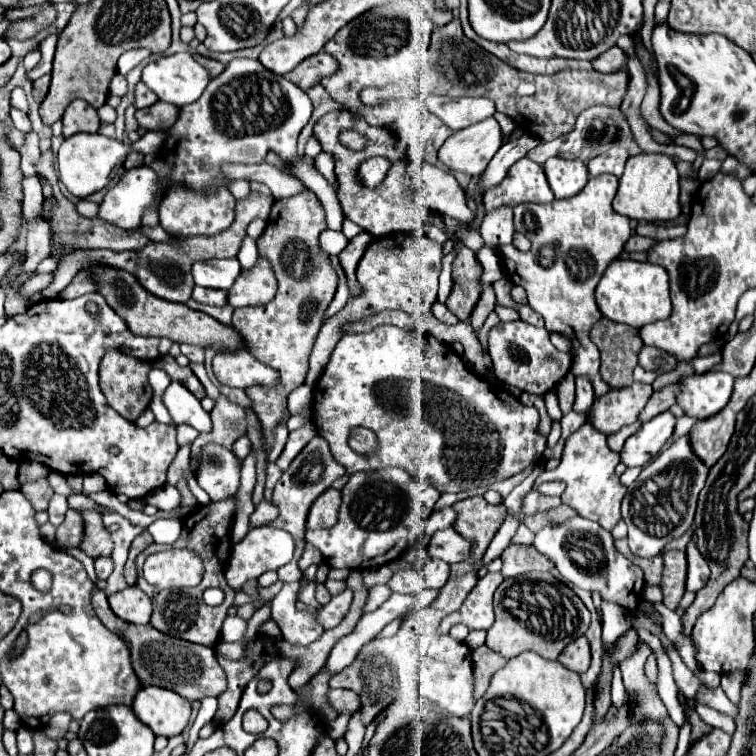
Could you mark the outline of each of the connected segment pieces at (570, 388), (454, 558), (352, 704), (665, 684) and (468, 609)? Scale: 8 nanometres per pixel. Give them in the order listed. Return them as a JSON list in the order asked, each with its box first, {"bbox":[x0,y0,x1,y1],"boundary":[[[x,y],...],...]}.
[{"bbox":[556,374,574,414],"boundary":[[[566,374],[564,380],[558,384],[556,396],[560,400],[562,414],[568,414],[572,410],[572,404],[574,404],[574,376],[572,374]]]},{"bbox":[426,528,468,564],"boundary":[[[448,528],[448,530],[434,532],[426,550],[428,556],[452,564],[452,562],[462,562],[468,556],[468,542],[464,542],[464,538],[456,534],[456,530]]]},{"bbox":[328,688,360,712],"boundary":[[[348,688],[330,690],[328,698],[330,698],[330,704],[338,712],[356,712],[360,708],[360,696],[354,690],[348,690]]]},{"bbox":[638,630,684,726],"boundary":[[[638,630],[638,634],[640,634],[640,638],[644,638],[648,642],[648,646],[652,648],[652,652],[658,658],[658,670],[660,670],[658,672],[658,692],[660,692],[662,702],[668,708],[668,714],[672,714],[674,722],[680,726],[684,712],[682,712],[682,704],[680,704],[680,698],[678,698],[676,680],[674,680],[674,674],[672,674],[672,662],[670,662],[668,654],[664,652],[664,648],[662,648],[662,644],[656,636],[652,636],[646,630]]]},{"bbox":[438,572,504,634],"boundary":[[[502,572],[484,574],[478,580],[478,584],[474,586],[474,590],[468,594],[468,598],[464,600],[462,608],[456,610],[454,614],[446,616],[440,622],[438,634],[448,634],[448,630],[458,622],[466,624],[470,630],[474,630],[474,628],[488,630],[488,626],[492,626],[495,619],[493,609],[494,590],[500,586],[502,580],[504,580]]]}]

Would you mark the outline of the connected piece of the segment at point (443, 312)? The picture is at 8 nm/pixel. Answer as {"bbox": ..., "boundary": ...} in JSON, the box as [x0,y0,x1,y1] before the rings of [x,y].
{"bbox":[432,302,458,324],"boundary":[[[434,302],[432,314],[434,314],[440,322],[444,322],[444,324],[458,324],[458,318],[456,318],[456,316],[446,308],[446,304],[442,304],[442,302]]]}

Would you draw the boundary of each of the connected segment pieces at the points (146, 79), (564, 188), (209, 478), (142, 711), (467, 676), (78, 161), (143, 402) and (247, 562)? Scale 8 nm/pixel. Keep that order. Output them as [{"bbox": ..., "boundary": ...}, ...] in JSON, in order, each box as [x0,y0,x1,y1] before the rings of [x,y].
[{"bbox":[142,52,210,108],"boundary":[[[178,52],[148,62],[142,70],[142,82],[158,96],[158,100],[180,108],[202,96],[210,76],[190,52]]]},{"bbox":[544,158,588,198],"boundary":[[[550,158],[544,164],[544,170],[556,198],[576,196],[588,182],[588,168],[582,160]]]},{"bbox":[196,442,240,500],"boundary":[[[208,442],[206,446],[202,446],[198,460],[196,460],[196,480],[198,480],[200,488],[208,492],[210,500],[230,498],[240,488],[240,460],[226,446],[216,444],[216,442]]]},{"bbox":[132,686,190,738],"boundary":[[[158,686],[140,688],[132,710],[156,736],[164,738],[182,734],[190,720],[190,702],[172,690],[168,692]]]},{"bbox":[420,636,476,716],"boundary":[[[440,636],[430,644],[428,658],[420,668],[420,692],[428,702],[438,704],[454,716],[468,716],[476,704],[474,698],[474,664],[472,648],[452,636]]]},{"bbox":[58,132,164,198],"boundary":[[[146,132],[140,140],[132,144],[124,144],[114,138],[106,138],[102,134],[76,134],[64,138],[58,150],[58,178],[68,188],[70,194],[78,198],[86,198],[110,184],[110,180],[116,176],[116,168],[126,160],[130,152],[138,152],[142,156],[156,154],[162,142],[164,142],[164,132]]]},{"bbox":[100,348,152,420],"boundary":[[[108,348],[106,354],[100,360],[100,388],[107,403],[126,420],[136,420],[150,404],[152,388],[148,384],[148,372],[152,370],[152,364],[146,360],[140,360],[136,356],[128,356],[116,348]]]},{"bbox":[225,526,294,590],"boundary":[[[262,526],[262,528],[252,528],[244,540],[234,544],[232,558],[226,563],[225,576],[229,586],[234,590],[240,590],[242,584],[250,578],[258,578],[266,570],[276,570],[284,566],[286,562],[292,560],[294,554],[294,538],[286,530],[272,528],[272,526]]]}]

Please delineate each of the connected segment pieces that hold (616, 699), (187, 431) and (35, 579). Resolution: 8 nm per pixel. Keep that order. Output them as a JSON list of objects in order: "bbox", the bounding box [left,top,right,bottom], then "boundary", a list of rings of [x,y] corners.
[{"bbox":[612,668,624,708],"boundary":[[[614,668],[614,682],[612,682],[612,702],[616,704],[616,708],[620,708],[624,704],[624,684],[622,684],[622,676],[620,676],[620,670]]]},{"bbox":[176,425,199,447],"boundary":[[[186,425],[177,426],[176,431],[177,431],[177,443],[179,447],[191,444],[199,434],[198,431]]]},{"bbox":[32,570,52,592],"boundary":[[[34,570],[32,572],[32,584],[40,592],[48,592],[52,588],[52,574],[48,570]]]}]

